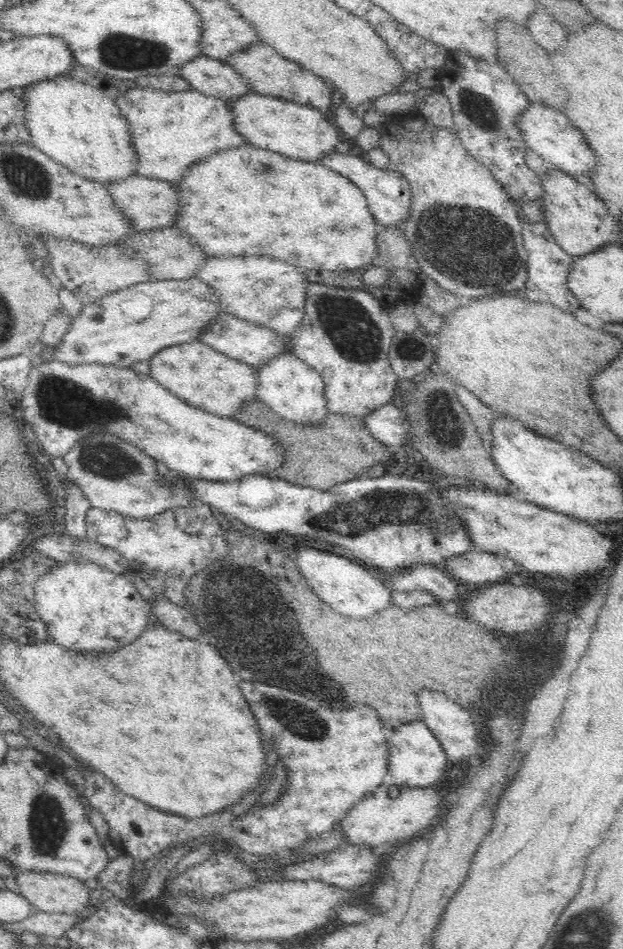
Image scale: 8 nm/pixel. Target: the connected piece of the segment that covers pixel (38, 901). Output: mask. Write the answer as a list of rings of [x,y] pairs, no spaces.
[[[20,871],[15,876],[20,894],[42,912],[75,913],[86,908],[91,890],[84,885],[84,881],[66,875],[58,875],[42,871]]]

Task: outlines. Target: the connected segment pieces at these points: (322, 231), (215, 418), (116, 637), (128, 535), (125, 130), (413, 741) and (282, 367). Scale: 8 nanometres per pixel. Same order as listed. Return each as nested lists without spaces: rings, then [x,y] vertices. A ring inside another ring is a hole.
[[[238,146],[226,150],[216,151],[212,153],[206,160],[200,160],[198,164],[192,164],[186,172],[186,176],[182,176],[175,183],[179,190],[178,200],[181,209],[177,212],[175,227],[178,231],[192,237],[196,244],[202,246],[202,250],[208,256],[220,256],[220,254],[232,254],[232,256],[274,256],[278,260],[284,260],[288,264],[294,266],[304,266],[304,268],[322,268],[322,270],[354,270],[360,268],[363,264],[368,264],[376,260],[379,249],[379,236],[376,231],[375,216],[372,216],[368,208],[367,198],[364,196],[363,190],[358,188],[350,180],[336,172],[330,171],[326,166],[319,163],[308,163],[302,160],[290,159],[287,156],[272,152],[268,149],[262,149],[250,146]]]
[[[47,361],[40,362],[37,366],[31,368],[29,380],[27,381],[26,388],[22,391],[23,398],[19,410],[19,416],[22,422],[28,422],[32,428],[38,442],[42,444],[44,450],[50,454],[54,459],[58,456],[64,456],[70,452],[70,448],[74,448],[74,444],[78,444],[82,438],[92,436],[92,434],[113,434],[125,440],[128,444],[133,444],[154,460],[164,463],[170,470],[174,470],[179,474],[191,477],[192,479],[204,479],[209,481],[233,481],[240,480],[246,475],[267,475],[273,476],[273,473],[278,467],[284,464],[286,453],[285,448],[277,443],[277,440],[267,434],[263,430],[252,430],[249,426],[240,424],[232,418],[221,417],[211,412],[196,408],[189,405],[187,402],[180,400],[176,395],[172,394],[165,386],[158,384],[157,381],[151,378],[150,374],[138,374],[131,367],[117,367],[111,364],[66,364],[65,362]]]
[[[88,561],[63,562],[40,576],[35,582],[33,606],[60,646],[90,652],[132,644],[148,627],[150,608],[125,577]]]
[[[198,502],[196,505],[174,507],[154,515],[152,518],[140,519],[124,516],[114,511],[90,507],[85,516],[86,538],[96,541],[121,554],[135,572],[148,582],[157,595],[168,598],[173,604],[184,606],[184,591],[189,586],[190,578],[200,570],[213,566],[218,558],[228,556],[228,542],[224,538],[222,526],[212,516],[213,507]]]
[[[58,75],[37,83],[26,85],[21,96],[26,102],[26,129],[32,137],[32,145],[50,156],[55,162],[68,167],[72,172],[106,185],[126,180],[136,175],[136,156],[130,136],[130,125],[118,105],[113,102],[114,94],[76,80],[68,75]]]
[[[408,722],[398,726],[396,730],[387,731],[388,742],[388,782],[394,785],[408,785],[412,788],[429,787],[430,784],[438,782],[446,769],[450,767],[445,750],[434,736],[426,728],[424,722]],[[392,732],[392,734],[390,734]]]
[[[284,352],[270,359],[258,368],[257,400],[269,406],[276,415],[302,424],[319,425],[328,414],[325,398],[325,384],[315,368],[290,352]]]

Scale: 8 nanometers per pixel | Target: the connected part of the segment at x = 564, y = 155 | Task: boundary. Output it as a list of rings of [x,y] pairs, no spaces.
[[[530,103],[526,112],[518,118],[518,129],[524,135],[524,143],[533,150],[547,165],[573,177],[587,179],[596,170],[596,156],[586,143],[584,135],[574,127],[570,119],[560,111],[540,104]]]

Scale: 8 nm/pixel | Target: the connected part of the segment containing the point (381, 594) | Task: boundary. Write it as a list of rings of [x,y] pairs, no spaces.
[[[302,546],[296,552],[296,562],[308,584],[314,588],[314,592],[334,610],[338,610],[344,616],[364,620],[380,610],[384,610],[392,600],[390,600],[389,586],[380,580],[366,566],[358,564],[357,561],[350,560],[349,557],[338,556],[332,552],[322,551],[310,546]]]

